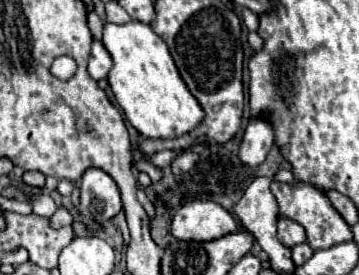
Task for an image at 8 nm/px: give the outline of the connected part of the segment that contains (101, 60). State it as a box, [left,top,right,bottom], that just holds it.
[87,40,111,80]

